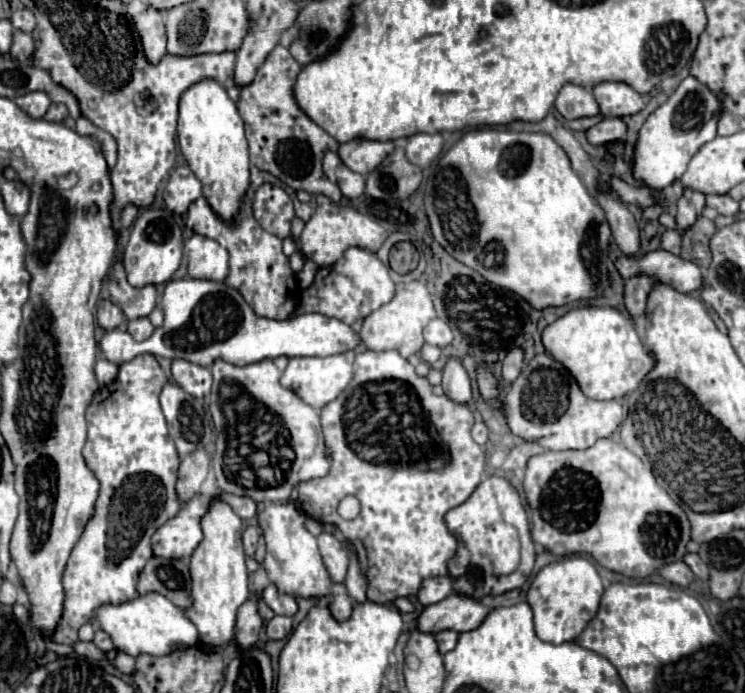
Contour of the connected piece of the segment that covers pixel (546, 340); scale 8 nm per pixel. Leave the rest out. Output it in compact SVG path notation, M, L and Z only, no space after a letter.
M582 306L566 312L544 328L542 344L558 362L566 364L582 392L594 400L614 400L632 394L656 366L654 354L642 344L632 320L610 306Z

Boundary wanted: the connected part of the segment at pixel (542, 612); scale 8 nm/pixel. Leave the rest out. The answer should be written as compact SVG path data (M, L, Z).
M570 556L544 566L532 580L526 600L534 612L534 628L540 640L562 644L576 640L586 624L596 616L604 592L600 574L594 564L580 556Z

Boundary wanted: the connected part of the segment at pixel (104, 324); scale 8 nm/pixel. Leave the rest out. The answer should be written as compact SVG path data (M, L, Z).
M98 300L96 312L98 312L98 324L102 330L114 330L124 320L122 310L118 306L114 306L110 300Z

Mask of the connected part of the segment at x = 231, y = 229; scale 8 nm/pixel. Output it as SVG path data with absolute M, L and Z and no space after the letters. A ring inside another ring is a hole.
M252 166L252 176L250 176L250 188L242 200L242 210L238 214L238 218L228 224L222 222L210 208L210 204L206 202L204 196L200 196L198 200L194 200L194 204L190 204L188 208L188 220L186 224L202 236L210 236L212 240L216 240L220 246L224 246L230 254L230 274L226 276L224 284L230 288L236 288L244 300L254 308L254 312L258 316L270 316L276 320L284 320L288 318L298 304L298 296L296 296L296 280L292 276L292 270L288 266L288 258L282 252L282 240L266 234L256 220L252 218L252 196L256 192L256 188L260 184L266 182L266 174L260 172L258 168Z

